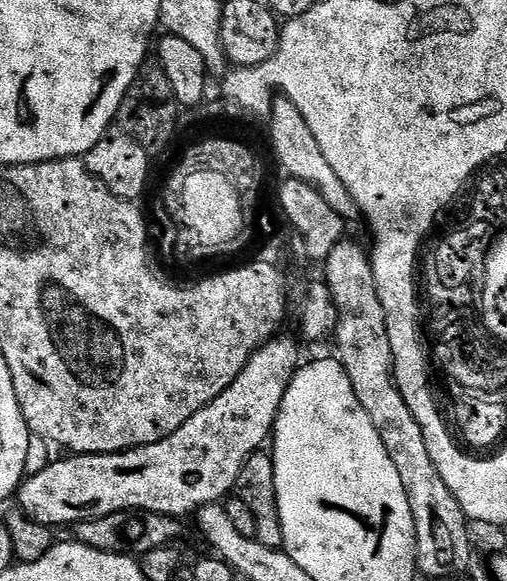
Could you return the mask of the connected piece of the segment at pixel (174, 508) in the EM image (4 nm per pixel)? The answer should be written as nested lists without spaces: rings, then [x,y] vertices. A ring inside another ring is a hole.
[[[279,335],[261,345],[234,382],[168,439],[123,453],[63,456],[63,461],[54,461],[23,480],[16,494],[17,508],[41,525],[74,527],[79,521],[130,509],[182,519],[185,513],[194,515],[205,505],[217,505],[231,496],[240,467],[271,440],[284,395],[299,368],[297,343]]]

